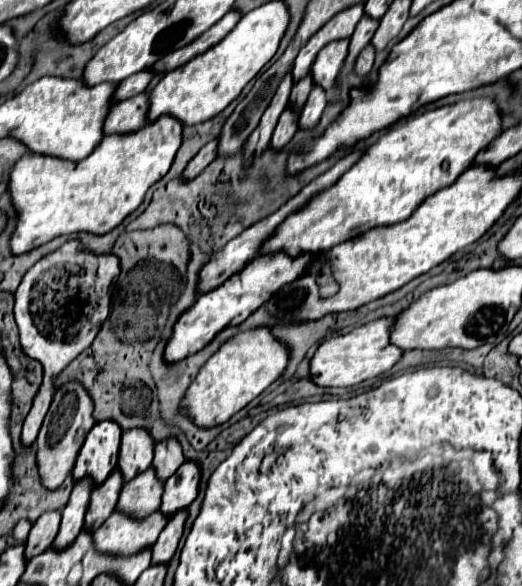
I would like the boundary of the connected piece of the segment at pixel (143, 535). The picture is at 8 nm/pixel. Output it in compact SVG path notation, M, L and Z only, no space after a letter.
M114 510L112 516L94 530L94 546L110 554L134 554L140 548L152 546L166 522L168 516L160 510L144 518L134 518L122 510Z

